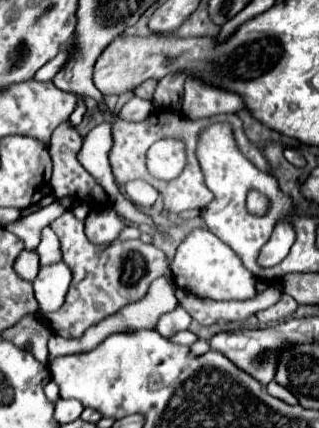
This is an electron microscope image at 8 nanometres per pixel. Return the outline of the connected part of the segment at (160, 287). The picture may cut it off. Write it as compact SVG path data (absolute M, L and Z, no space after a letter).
M162 276L162 278L156 278L146 294L146 298L138 300L138 302L132 302L130 306L122 308L118 314L102 320L100 324L88 328L84 332L82 338L62 338L62 336L56 336L56 334L50 334L50 340L48 340L48 351L50 358L56 358L56 356L62 356L62 354L78 354L78 352L90 352L92 348L98 346L98 342L102 342L104 338L108 338L110 334L114 332L128 332L128 330L140 330L140 328L154 328L158 318L170 310L174 310L174 306L178 304L178 300L174 300L174 286L170 282L170 278Z

